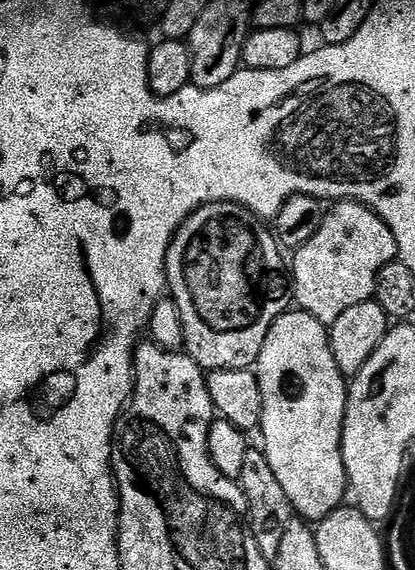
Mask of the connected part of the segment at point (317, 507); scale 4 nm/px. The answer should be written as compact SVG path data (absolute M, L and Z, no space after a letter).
M289 309L274 321L254 367L262 389L262 417L258 428L258 435L264 438L262 450L266 461L270 461L270 469L274 469L274 477L278 477L282 489L286 489L286 497L292 502L293 512L305 521L326 518L345 502L349 490L348 474L342 457L349 384L338 369L338 361L334 361L334 353L328 344L328 332L329 328L310 313Z

